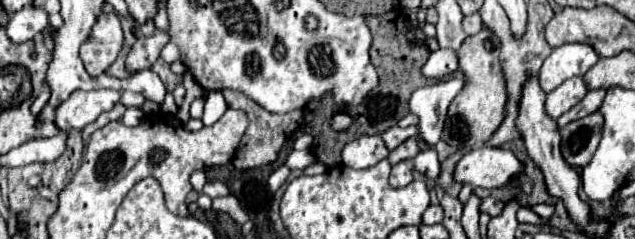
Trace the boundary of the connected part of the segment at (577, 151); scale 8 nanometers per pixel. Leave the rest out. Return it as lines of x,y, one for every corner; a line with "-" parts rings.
599,111
571,121
561,129
561,153
571,167
581,169
591,161
601,141
601,129
603,115

